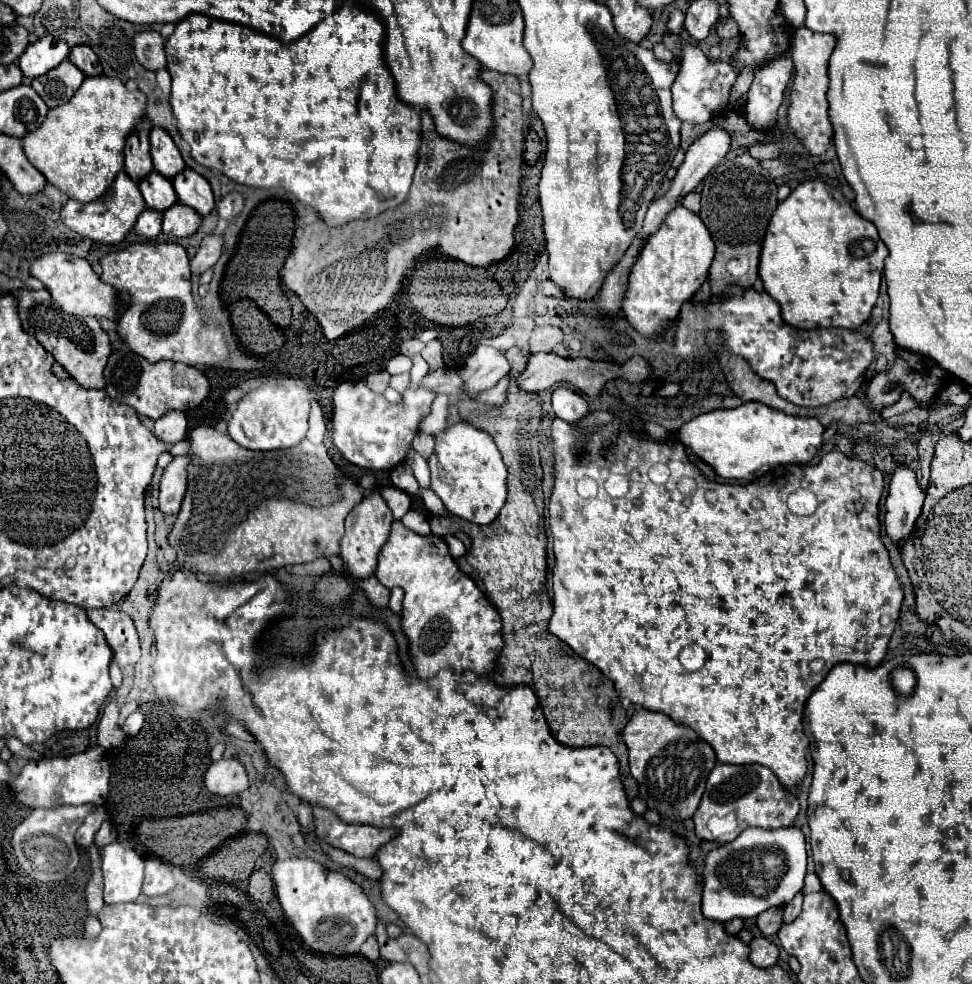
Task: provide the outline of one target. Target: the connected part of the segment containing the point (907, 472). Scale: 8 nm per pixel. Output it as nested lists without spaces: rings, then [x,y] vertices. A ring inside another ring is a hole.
[[[900,461],[892,473],[886,495],[886,533],[894,543],[904,539],[918,519],[924,503],[924,491],[918,485],[916,473]]]

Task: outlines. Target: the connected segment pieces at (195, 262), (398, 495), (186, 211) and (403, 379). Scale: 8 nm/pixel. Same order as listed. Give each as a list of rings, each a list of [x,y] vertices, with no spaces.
[[[214,233],[206,235],[200,243],[200,249],[198,249],[196,257],[190,261],[192,273],[204,273],[206,269],[214,267],[214,263],[222,255],[222,247],[224,247],[224,237],[222,235],[214,235]]]
[[[384,487],[380,489],[380,495],[388,501],[392,513],[394,513],[394,519],[402,519],[408,509],[410,509],[410,495],[400,491],[400,489],[394,489],[394,487]]]
[[[176,203],[174,207],[170,207],[166,213],[164,213],[164,233],[168,237],[190,237],[198,231],[202,223],[202,217],[192,211],[190,207],[182,205],[182,203]]]
[[[402,373],[402,375],[394,375],[390,379],[390,387],[396,389],[398,393],[404,393],[408,387],[410,387],[410,375],[408,373]]]

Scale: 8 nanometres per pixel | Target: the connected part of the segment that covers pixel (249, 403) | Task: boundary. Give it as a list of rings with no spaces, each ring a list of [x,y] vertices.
[[[286,379],[282,385],[262,383],[258,389],[250,391],[242,397],[232,419],[228,421],[228,435],[242,447],[252,451],[272,451],[272,449],[288,449],[298,445],[308,431],[308,393],[298,385],[288,385]]]

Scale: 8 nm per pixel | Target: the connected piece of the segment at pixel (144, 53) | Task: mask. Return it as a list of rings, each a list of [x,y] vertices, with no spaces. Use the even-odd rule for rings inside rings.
[[[142,31],[134,35],[134,55],[148,71],[158,71],[166,67],[164,39],[156,31]]]

